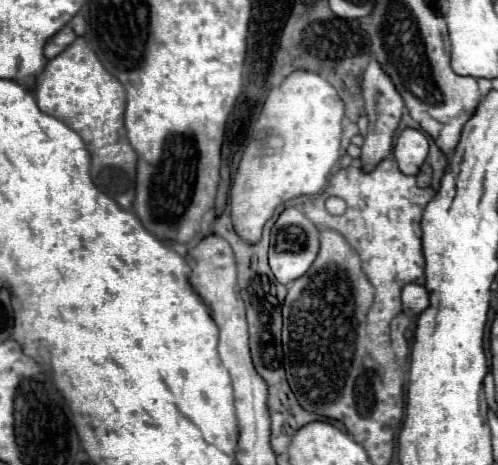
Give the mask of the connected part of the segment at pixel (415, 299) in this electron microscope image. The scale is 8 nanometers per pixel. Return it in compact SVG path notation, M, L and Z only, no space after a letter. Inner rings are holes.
M410 283L402 289L402 303L404 303L404 313L406 315L420 315L430 303L428 303L428 291L424 285Z

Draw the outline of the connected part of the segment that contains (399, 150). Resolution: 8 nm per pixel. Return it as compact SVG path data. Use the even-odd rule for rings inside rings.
M412 127L400 131L394 145L394 157L404 175L416 175L420 165L426 161L428 153L430 153L430 143L422 131Z

